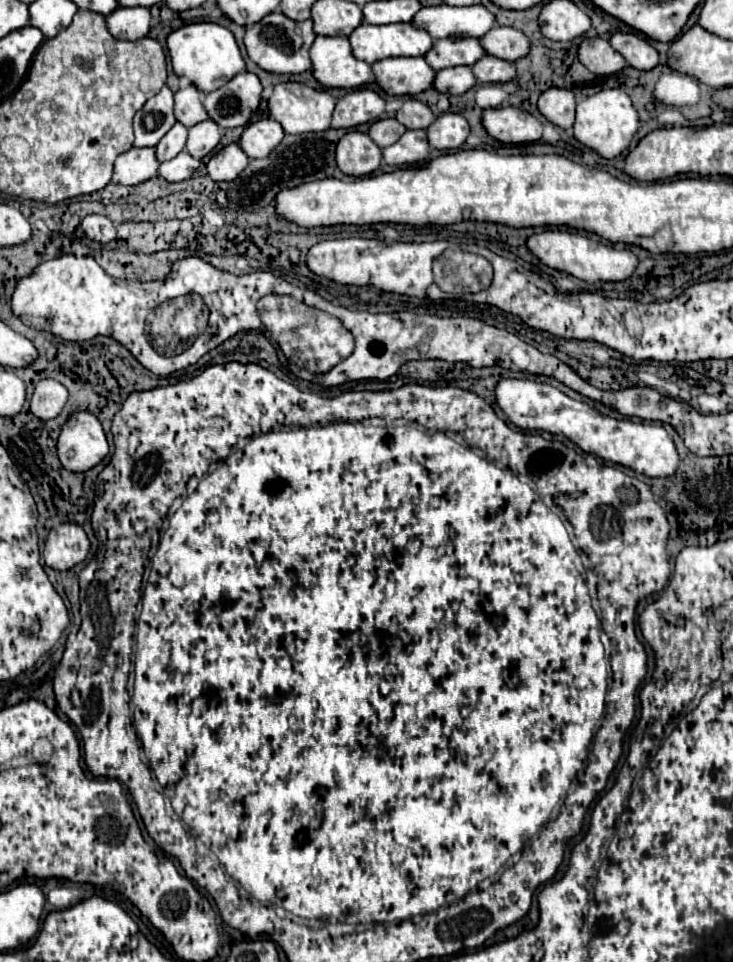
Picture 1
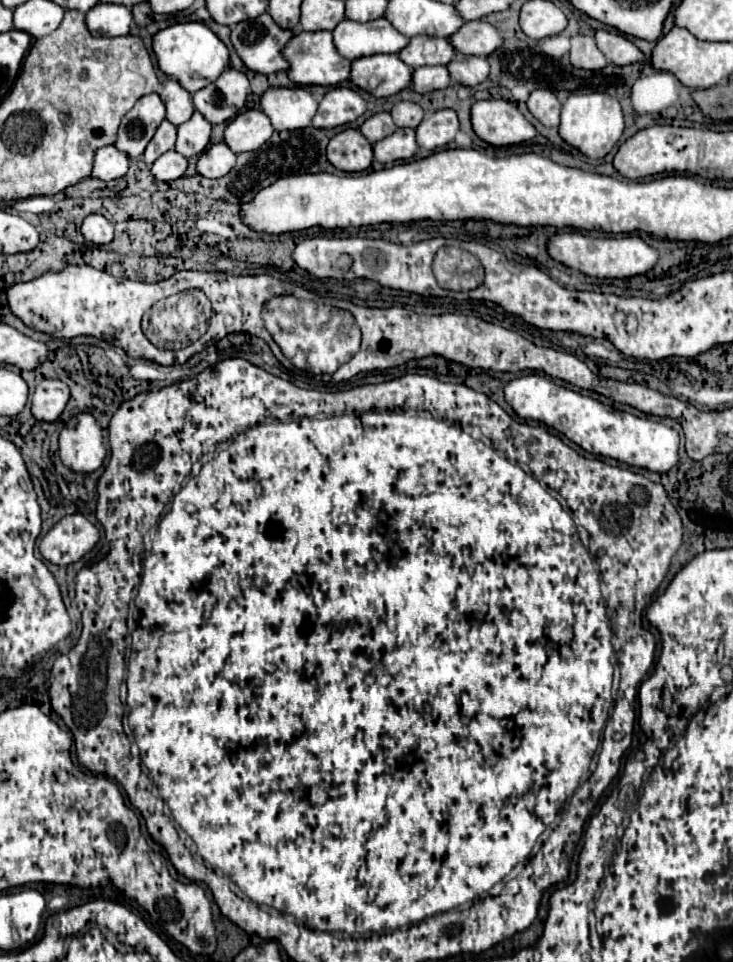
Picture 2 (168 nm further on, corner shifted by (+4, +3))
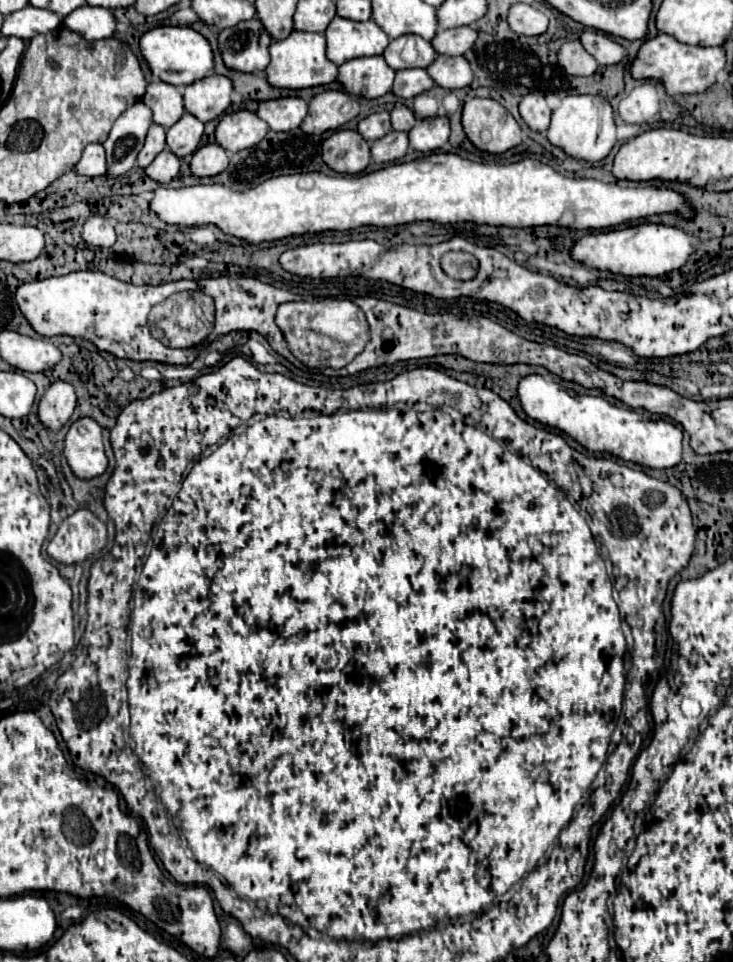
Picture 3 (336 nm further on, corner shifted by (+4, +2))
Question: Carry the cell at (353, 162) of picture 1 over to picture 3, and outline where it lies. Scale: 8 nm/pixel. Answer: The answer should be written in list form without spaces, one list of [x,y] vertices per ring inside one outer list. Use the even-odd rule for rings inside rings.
[[[336,130],[322,144],[322,160],[340,174],[358,174],[370,164],[370,144],[356,130]]]

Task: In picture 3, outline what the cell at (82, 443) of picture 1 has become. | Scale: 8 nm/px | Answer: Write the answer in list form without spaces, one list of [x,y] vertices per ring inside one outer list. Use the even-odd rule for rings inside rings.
[[[92,418],[76,420],[64,442],[64,456],[76,478],[90,480],[102,476],[108,468],[108,458],[102,442],[102,428]]]

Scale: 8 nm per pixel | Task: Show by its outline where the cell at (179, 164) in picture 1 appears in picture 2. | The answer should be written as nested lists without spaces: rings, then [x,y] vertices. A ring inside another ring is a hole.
[[[166,151],[162,157],[158,157],[152,165],[152,175],[158,181],[174,181],[186,173],[188,159],[184,155],[178,155],[178,151]]]

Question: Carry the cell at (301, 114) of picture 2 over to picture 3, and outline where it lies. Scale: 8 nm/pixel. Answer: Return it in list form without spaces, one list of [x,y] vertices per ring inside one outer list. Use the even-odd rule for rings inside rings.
[[[278,98],[260,102],[256,110],[258,118],[264,120],[270,130],[288,132],[300,128],[302,120],[308,114],[308,104],[302,98]]]

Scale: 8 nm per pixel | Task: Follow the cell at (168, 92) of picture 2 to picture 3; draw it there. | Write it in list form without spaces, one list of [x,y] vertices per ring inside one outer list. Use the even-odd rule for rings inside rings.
[[[150,82],[142,102],[152,110],[152,122],[170,128],[186,112],[180,88],[166,82]]]

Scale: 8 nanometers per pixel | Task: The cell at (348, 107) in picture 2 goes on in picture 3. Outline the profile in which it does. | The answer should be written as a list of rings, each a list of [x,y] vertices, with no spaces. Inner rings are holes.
[[[324,90],[316,94],[308,104],[308,116],[302,122],[306,134],[324,134],[336,130],[360,114],[360,104],[340,90]]]

